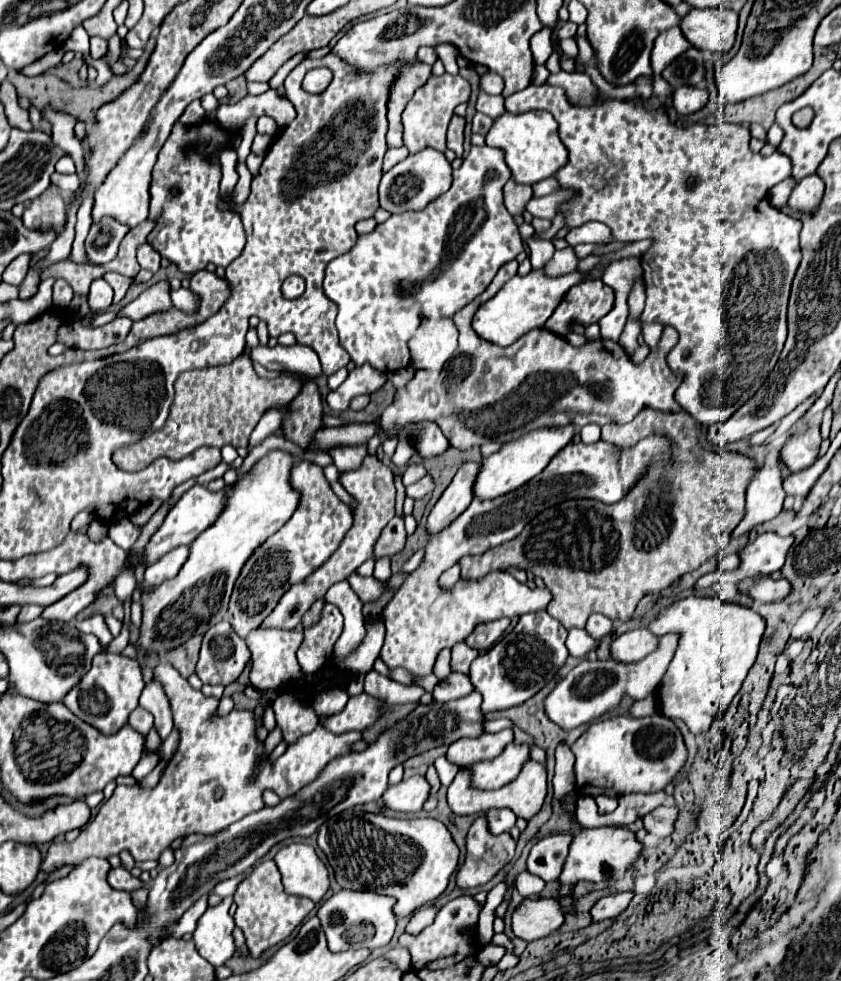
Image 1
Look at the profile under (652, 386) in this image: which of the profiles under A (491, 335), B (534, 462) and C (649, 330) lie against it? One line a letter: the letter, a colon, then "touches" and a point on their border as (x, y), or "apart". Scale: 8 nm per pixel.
A: touches (490, 341)
B: touches (540, 427)
C: touches (660, 338)

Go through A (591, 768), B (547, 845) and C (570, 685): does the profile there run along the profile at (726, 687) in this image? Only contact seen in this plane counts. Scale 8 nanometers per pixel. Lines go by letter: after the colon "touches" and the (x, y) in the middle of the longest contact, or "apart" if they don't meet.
A: touches (665, 716)
B: apart
C: touches (671, 658)

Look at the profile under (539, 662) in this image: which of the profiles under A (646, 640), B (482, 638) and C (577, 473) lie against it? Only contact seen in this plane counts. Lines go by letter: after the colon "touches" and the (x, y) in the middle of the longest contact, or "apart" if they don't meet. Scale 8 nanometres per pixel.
A: apart
B: touches (500, 637)
C: touches (529, 612)

